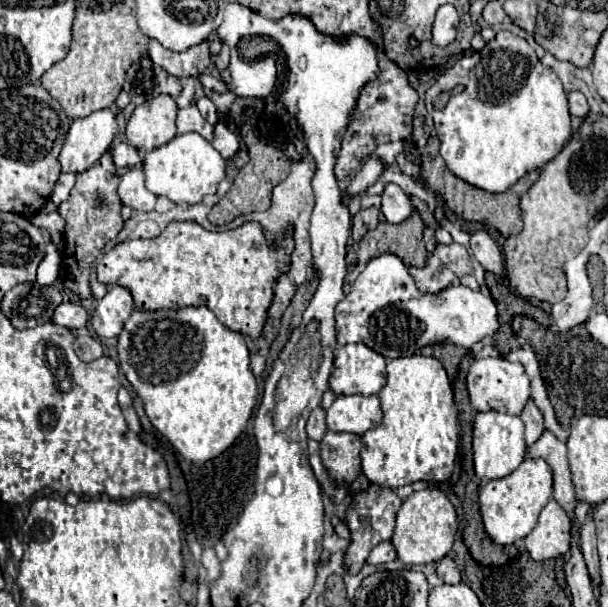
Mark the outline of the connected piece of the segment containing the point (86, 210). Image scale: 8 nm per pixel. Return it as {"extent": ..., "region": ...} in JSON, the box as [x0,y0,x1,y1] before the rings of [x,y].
{"extent":[58,152,122,298],"region":[[[106,152],[92,168],[76,176],[76,184],[70,192],[70,198],[58,206],[58,212],[66,220],[66,248],[64,248],[64,266],[68,270],[64,286],[76,292],[80,298],[90,296],[88,276],[96,256],[104,250],[104,246],[116,238],[122,230],[120,208],[122,202],[116,194],[120,178],[116,176],[116,166],[112,164],[110,152]]]}

